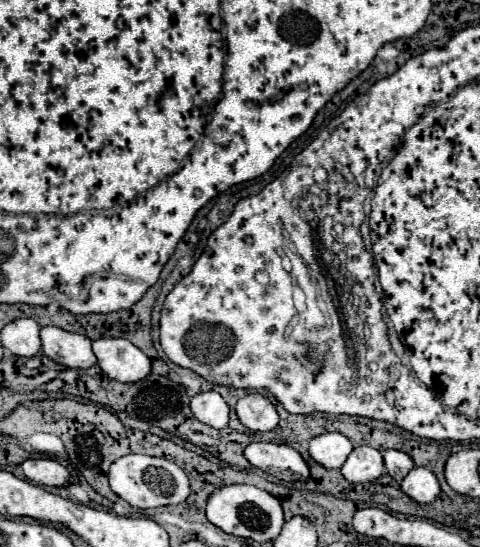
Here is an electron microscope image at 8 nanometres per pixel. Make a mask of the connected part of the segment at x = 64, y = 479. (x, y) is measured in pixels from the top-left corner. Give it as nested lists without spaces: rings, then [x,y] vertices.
[[[36,458],[36,460],[24,460],[20,464],[24,476],[40,486],[56,486],[64,488],[72,482],[70,472],[52,458]]]

